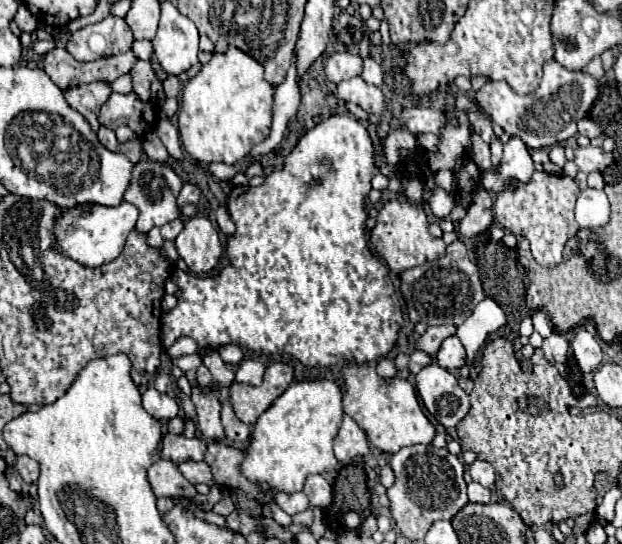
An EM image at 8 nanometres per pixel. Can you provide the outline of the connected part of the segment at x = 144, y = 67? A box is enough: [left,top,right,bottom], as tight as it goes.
[130,60,156,100]

